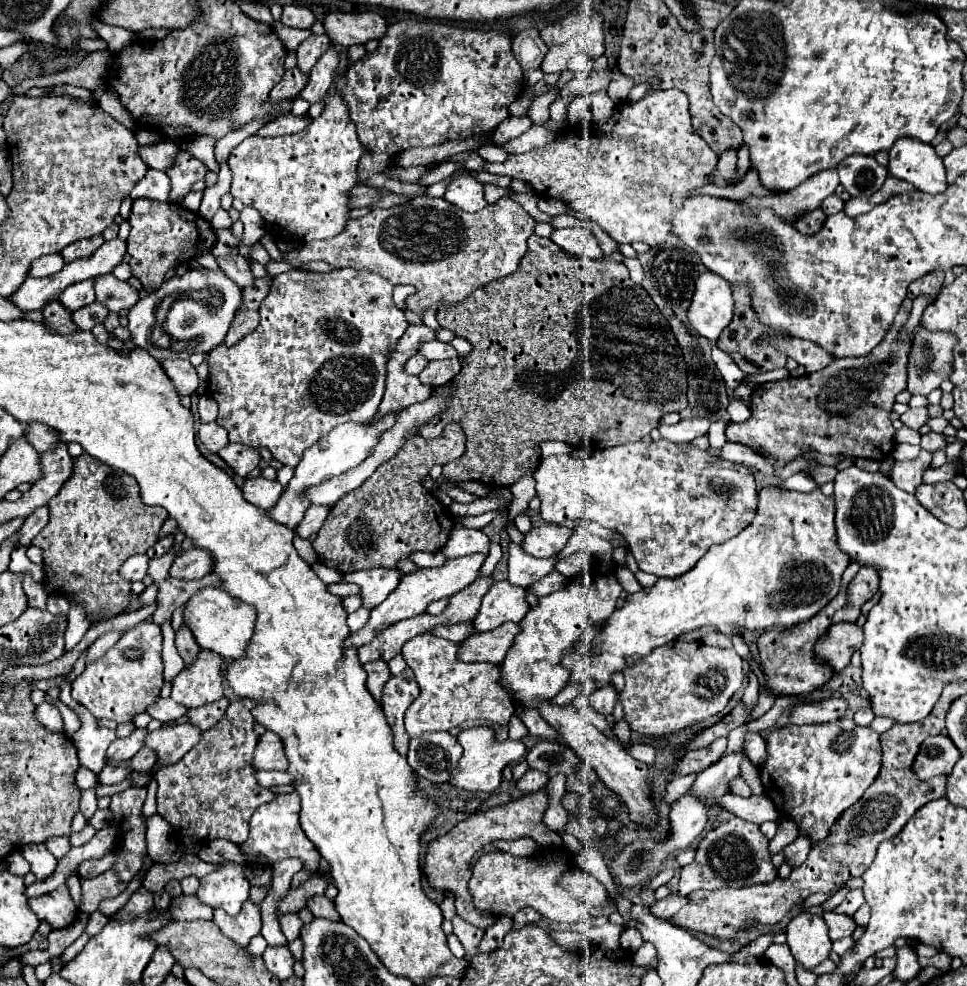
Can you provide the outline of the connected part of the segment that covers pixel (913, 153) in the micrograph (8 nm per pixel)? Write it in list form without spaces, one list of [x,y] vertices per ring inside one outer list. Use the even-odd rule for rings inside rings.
[[[901,138],[889,150],[889,172],[891,176],[913,184],[919,192],[941,194],[947,190],[943,158],[937,156],[935,148],[913,138]]]

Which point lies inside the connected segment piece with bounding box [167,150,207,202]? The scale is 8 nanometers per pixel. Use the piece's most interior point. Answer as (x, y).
(186, 170)

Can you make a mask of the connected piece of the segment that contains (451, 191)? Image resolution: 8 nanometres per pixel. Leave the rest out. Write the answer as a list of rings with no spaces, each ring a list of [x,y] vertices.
[[[459,174],[449,184],[443,198],[447,202],[459,206],[465,212],[477,212],[477,210],[487,206],[485,198],[483,198],[483,184],[479,180],[475,180],[473,176],[467,176],[467,174]]]

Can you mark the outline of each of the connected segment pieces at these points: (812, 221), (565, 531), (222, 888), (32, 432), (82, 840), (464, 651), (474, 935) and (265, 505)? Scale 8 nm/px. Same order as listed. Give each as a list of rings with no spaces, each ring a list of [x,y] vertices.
[[[817,208],[817,210],[813,210],[813,212],[809,212],[809,214],[793,220],[793,226],[797,226],[797,230],[799,230],[801,234],[817,234],[817,232],[823,228],[825,218],[827,218],[827,216],[823,214],[823,210]]]
[[[543,524],[543,526],[535,526],[523,542],[523,550],[535,558],[551,558],[555,556],[559,550],[565,548],[569,536],[571,536],[571,528],[567,526],[553,526],[553,524]]]
[[[225,862],[215,874],[207,874],[201,878],[201,888],[197,898],[203,904],[225,910],[229,916],[241,912],[243,902],[249,898],[249,882],[241,874],[243,864]]]
[[[33,422],[33,426],[27,426],[27,438],[35,446],[35,450],[41,452],[41,454],[49,452],[49,450],[55,450],[57,444],[61,442],[57,430],[53,430],[51,426],[35,424],[35,422]]]
[[[85,826],[81,832],[71,834],[69,842],[71,842],[71,846],[83,846],[83,844],[87,844],[93,838],[93,834],[95,834],[95,830],[91,826]]]
[[[505,622],[495,630],[479,632],[469,636],[465,642],[461,642],[461,648],[457,650],[457,658],[461,662],[501,662],[505,658],[509,646],[513,644],[513,638],[517,636],[519,626],[515,622]]]
[[[459,916],[453,918],[453,926],[455,926],[453,934],[461,940],[461,944],[463,948],[465,948],[465,960],[471,962],[473,954],[477,954],[479,942],[481,942],[481,938],[483,938],[483,930],[477,928],[477,926],[473,926],[473,924],[469,924],[469,922],[465,922],[465,920],[459,918]]]
[[[259,476],[259,478],[253,478],[253,480],[245,480],[243,496],[247,498],[247,502],[255,504],[257,508],[269,510],[277,504],[283,490],[285,488],[277,480],[267,480],[267,478]]]

